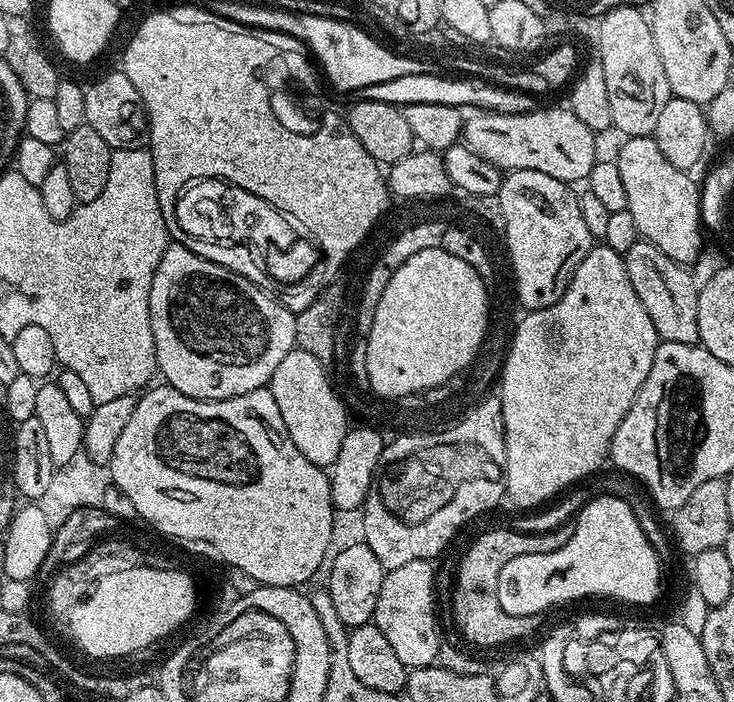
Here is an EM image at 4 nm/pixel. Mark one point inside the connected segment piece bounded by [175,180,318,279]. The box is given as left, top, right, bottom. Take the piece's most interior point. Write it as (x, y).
(213, 208)

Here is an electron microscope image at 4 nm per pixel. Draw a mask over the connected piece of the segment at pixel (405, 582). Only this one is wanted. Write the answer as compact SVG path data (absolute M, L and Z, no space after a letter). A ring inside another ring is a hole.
M432 560L406 562L397 568L389 568L382 578L382 590L378 590L378 602L374 606L371 623L375 624L386 642L394 649L394 654L402 666L413 668L431 668L438 661L435 625L431 612L431 573Z

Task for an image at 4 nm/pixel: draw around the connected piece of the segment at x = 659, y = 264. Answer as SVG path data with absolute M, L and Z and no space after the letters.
M640 238L635 244L622 253L626 274L630 274L630 286L634 286L634 294L638 294L638 302L646 306L646 314L654 322L654 330L660 340L670 342L697 343L698 334L698 298L700 289L698 280L691 276L685 265L674 262L658 246L649 240Z

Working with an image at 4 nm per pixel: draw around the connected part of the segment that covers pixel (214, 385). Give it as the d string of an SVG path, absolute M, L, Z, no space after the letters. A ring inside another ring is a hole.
M171 242L162 254L162 262L158 262L158 270L154 270L154 282L150 282L150 330L154 334L156 366L159 375L164 375L163 383L195 400L225 400L265 387L271 381L274 370L278 370L278 362L282 362L282 358L286 358L286 354L296 347L296 317L286 310L286 306L279 304L269 292L264 292L254 282L242 278L242 274L234 274L234 270L194 254L187 244Z

